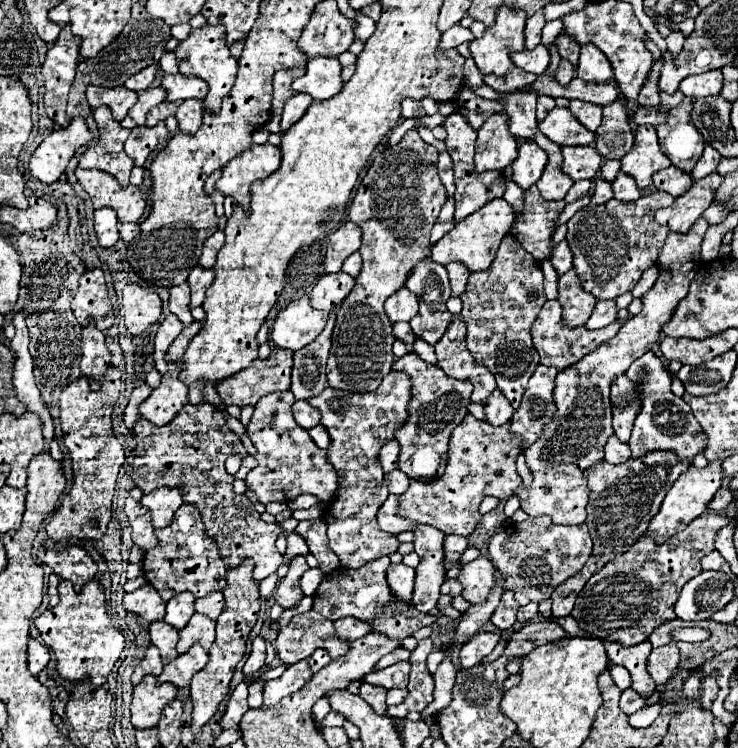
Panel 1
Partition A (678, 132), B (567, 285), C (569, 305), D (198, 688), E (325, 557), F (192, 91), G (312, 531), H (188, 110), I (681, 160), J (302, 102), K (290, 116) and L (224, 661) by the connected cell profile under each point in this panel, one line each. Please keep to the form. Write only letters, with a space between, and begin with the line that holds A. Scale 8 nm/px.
A I
B C
D L
E G
F
H
J K

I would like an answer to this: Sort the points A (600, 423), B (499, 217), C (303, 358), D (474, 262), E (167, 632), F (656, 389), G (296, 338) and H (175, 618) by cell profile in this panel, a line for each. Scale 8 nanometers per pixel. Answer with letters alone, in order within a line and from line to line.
A
B D
C
E
F
G
H

